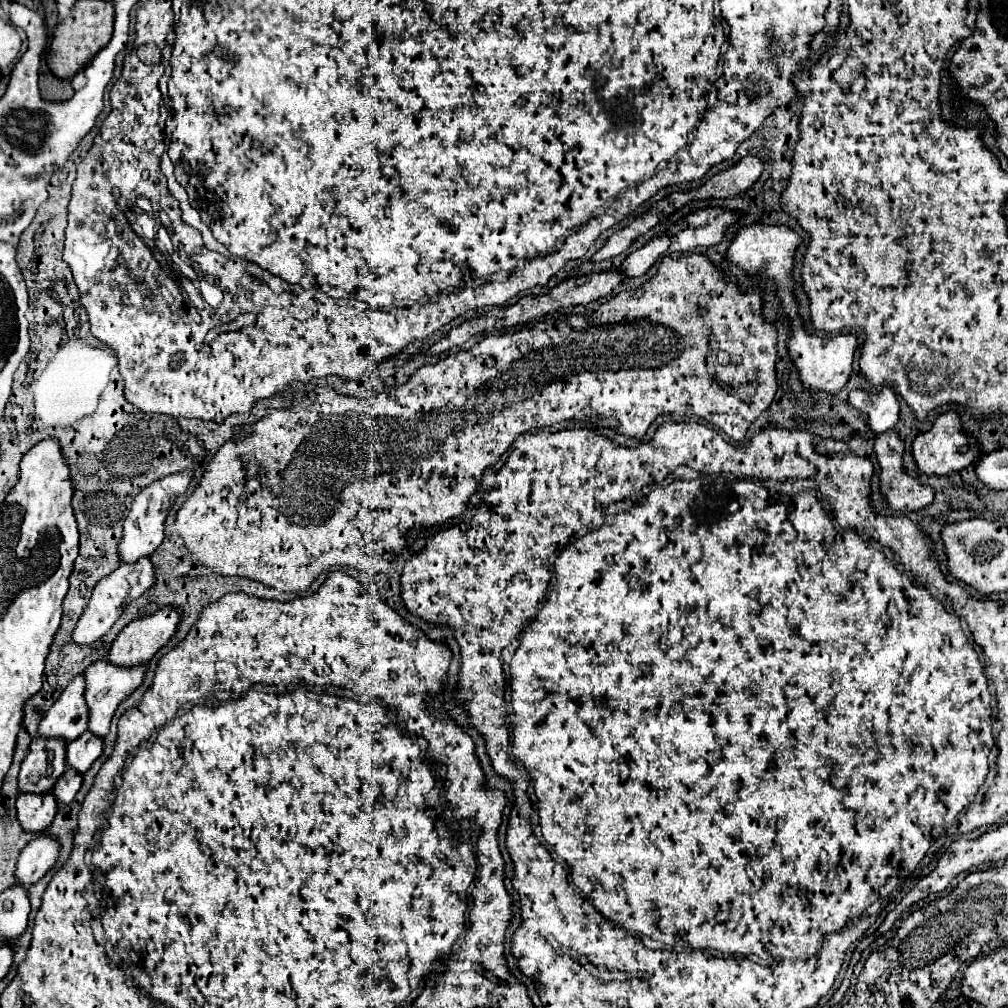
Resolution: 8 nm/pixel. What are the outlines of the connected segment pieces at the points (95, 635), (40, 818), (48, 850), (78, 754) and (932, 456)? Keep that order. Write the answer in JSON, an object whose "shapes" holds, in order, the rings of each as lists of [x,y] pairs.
{"shapes":[[[[141,557],[137,563],[123,563],[117,571],[113,571],[107,577],[103,577],[95,585],[93,595],[91,595],[85,611],[81,613],[75,629],[73,629],[73,635],[71,635],[73,643],[77,643],[77,645],[93,645],[97,639],[101,639],[113,627],[113,623],[123,613],[123,609],[133,599],[143,595],[153,583],[155,583],[155,571],[153,571],[153,565],[151,565],[149,557]]],[[[51,793],[19,795],[17,797],[17,821],[27,833],[39,833],[47,829],[57,813],[57,801]]],[[[37,837],[27,843],[27,847],[21,851],[15,867],[17,883],[25,889],[29,889],[33,883],[37,883],[57,861],[59,855],[59,843],[51,837]]],[[[85,731],[73,743],[67,743],[67,765],[77,773],[85,773],[93,765],[93,761],[101,755],[101,751],[103,751],[101,737],[95,737],[93,733]]],[[[947,411],[937,417],[935,425],[927,433],[919,433],[913,441],[913,459],[919,467],[919,475],[951,475],[955,471],[965,469],[979,457],[979,445],[969,439],[959,423],[959,415],[955,411]]]]}

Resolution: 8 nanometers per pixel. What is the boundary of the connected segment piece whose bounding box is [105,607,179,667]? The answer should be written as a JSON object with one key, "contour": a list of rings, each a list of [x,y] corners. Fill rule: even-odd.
{"contour":[[[163,607],[151,617],[131,621],[113,641],[105,659],[119,667],[135,667],[147,663],[159,647],[175,633],[179,615],[173,607]]]}

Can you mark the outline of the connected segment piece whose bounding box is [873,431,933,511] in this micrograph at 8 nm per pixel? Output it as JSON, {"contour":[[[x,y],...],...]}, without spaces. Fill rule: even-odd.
{"contour":[[[885,431],[881,435],[875,437],[875,455],[877,461],[881,465],[881,473],[879,473],[879,493],[881,497],[887,501],[887,507],[891,511],[919,511],[923,507],[927,507],[933,501],[933,489],[927,485],[921,485],[917,479],[909,477],[903,471],[903,441],[899,439],[899,435],[895,431]]]}

